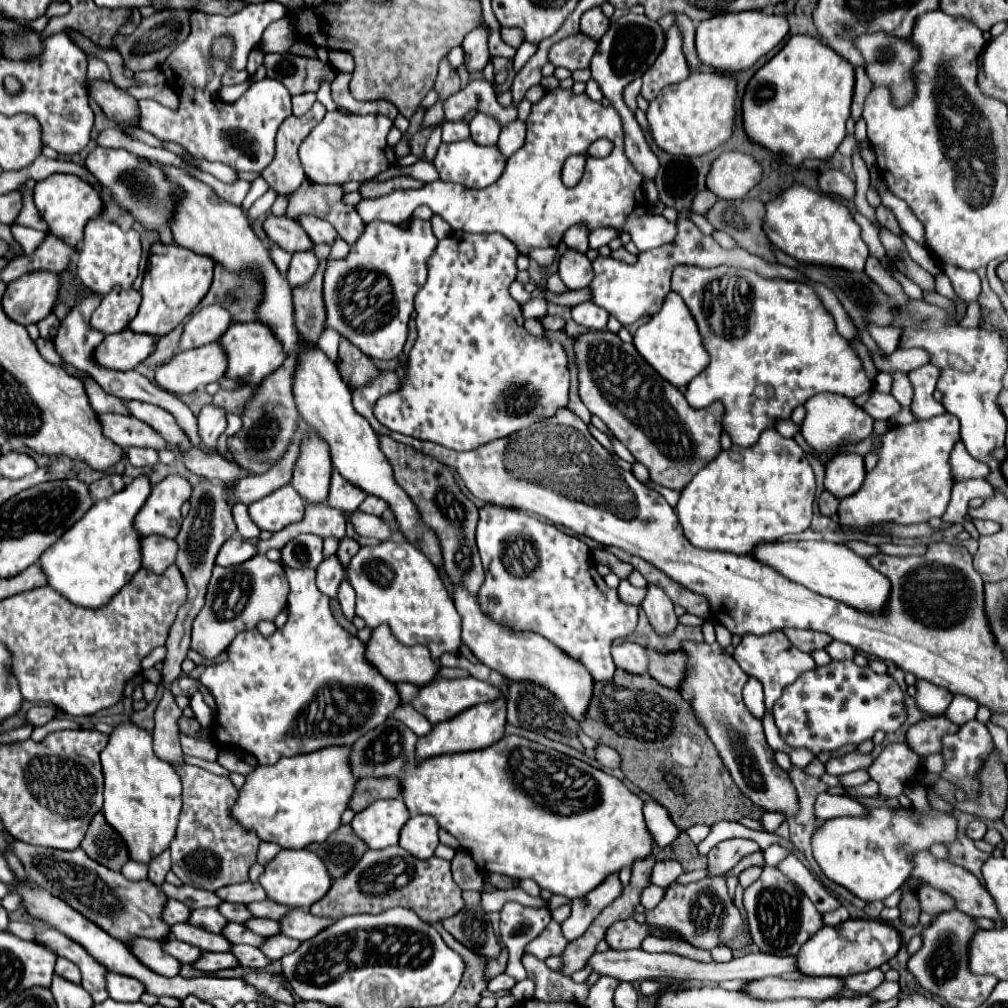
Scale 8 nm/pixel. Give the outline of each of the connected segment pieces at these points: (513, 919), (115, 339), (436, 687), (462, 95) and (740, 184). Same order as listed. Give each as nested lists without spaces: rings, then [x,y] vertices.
[[[508,903],[500,911],[500,917],[500,937],[510,953],[506,973],[522,981],[526,979],[526,971],[520,963],[524,945],[538,937],[544,931],[544,927],[552,921],[550,909],[532,909],[518,903]]]
[[[124,329],[124,333],[104,337],[104,341],[96,349],[96,359],[100,361],[100,365],[108,369],[128,371],[140,365],[150,353],[154,353],[154,349],[156,349],[154,335]]]
[[[474,677],[434,679],[418,689],[418,695],[412,699],[412,707],[430,723],[442,723],[476,703],[494,701],[500,695],[502,691],[498,687]]]
[[[486,79],[470,81],[464,89],[444,101],[444,115],[450,121],[460,121],[470,109],[492,113],[492,117],[496,117],[502,125],[512,121],[512,117],[518,117],[518,109],[514,105],[500,107],[500,103],[496,101],[494,87]]]
[[[728,151],[722,153],[710,167],[706,177],[708,189],[712,189],[720,199],[740,199],[758,185],[762,179],[760,163],[746,153]]]

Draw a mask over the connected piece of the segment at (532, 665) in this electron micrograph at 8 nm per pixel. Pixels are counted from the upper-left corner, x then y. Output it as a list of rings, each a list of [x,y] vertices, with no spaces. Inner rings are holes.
[[[452,583],[452,597],[458,613],[462,615],[462,639],[470,647],[470,651],[490,669],[506,675],[508,679],[526,679],[526,681],[544,681],[560,701],[564,701],[564,707],[580,721],[580,713],[584,713],[584,705],[588,705],[588,693],[592,693],[592,677],[582,667],[576,665],[570,657],[564,657],[560,649],[554,649],[554,645],[536,635],[536,633],[516,633],[508,627],[502,627],[500,623],[492,621],[478,605],[478,597],[470,595],[464,585]]]

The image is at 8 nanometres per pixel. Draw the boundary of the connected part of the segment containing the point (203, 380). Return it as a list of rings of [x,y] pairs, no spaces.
[[[220,343],[178,353],[170,363],[156,369],[156,383],[176,395],[192,393],[218,381],[228,369],[228,359]]]

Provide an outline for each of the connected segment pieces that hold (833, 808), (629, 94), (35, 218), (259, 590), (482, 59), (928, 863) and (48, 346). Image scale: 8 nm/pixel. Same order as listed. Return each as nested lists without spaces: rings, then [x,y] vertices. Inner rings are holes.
[[[822,793],[820,797],[816,797],[814,803],[814,815],[820,821],[828,821],[842,815],[864,815],[864,813],[866,809],[858,801],[848,797],[834,797],[830,793]]]
[[[634,79],[626,89],[624,89],[624,101],[628,105],[630,111],[636,111],[636,97],[640,93],[640,87],[642,87],[642,79]]]
[[[22,187],[20,191],[24,191],[26,195],[24,195],[24,209],[22,209],[20,217],[16,219],[16,223],[34,227],[34,229],[38,229],[38,231],[48,233],[48,223],[46,223],[46,221],[42,219],[42,215],[38,213],[38,209],[36,209],[36,205],[34,205],[34,201],[32,201],[32,195],[26,191],[26,187]]]
[[[264,555],[252,557],[236,567],[214,567],[208,583],[208,593],[202,611],[196,615],[192,625],[190,649],[206,659],[218,657],[244,629],[252,629],[262,619],[274,621],[274,617],[286,607],[288,581],[280,563],[266,559]]]
[[[484,23],[466,35],[462,47],[466,51],[466,67],[470,71],[482,71],[486,67],[488,57],[490,57],[488,37],[490,37],[490,29]]]
[[[920,851],[914,857],[912,877],[918,877],[924,883],[928,883],[928,885],[932,885],[932,887],[936,887],[936,889],[952,895],[956,899],[956,907],[962,913],[966,913],[970,917],[988,917],[988,919],[994,919],[994,923],[1002,927],[1002,919],[998,915],[998,909],[996,909],[996,903],[994,903],[992,895],[986,891],[986,887],[980,885],[980,881],[970,871],[966,871],[966,869],[962,869],[962,867],[950,863],[950,861],[940,861],[940,859],[932,857],[930,851]]]
[[[42,337],[36,341],[36,347],[38,347],[38,351],[42,353],[42,357],[44,359],[48,359],[50,363],[54,363],[54,365],[64,365],[64,359],[56,353],[56,349],[54,349],[54,343],[52,341],[44,341]]]

